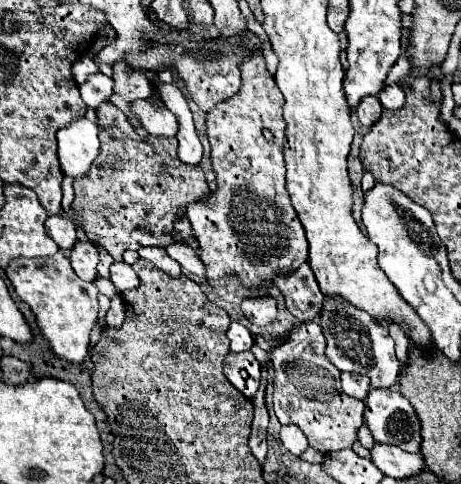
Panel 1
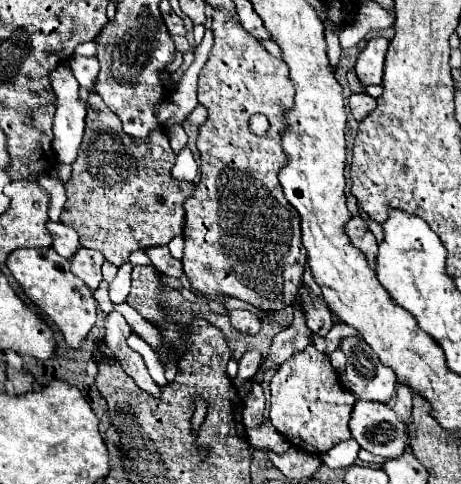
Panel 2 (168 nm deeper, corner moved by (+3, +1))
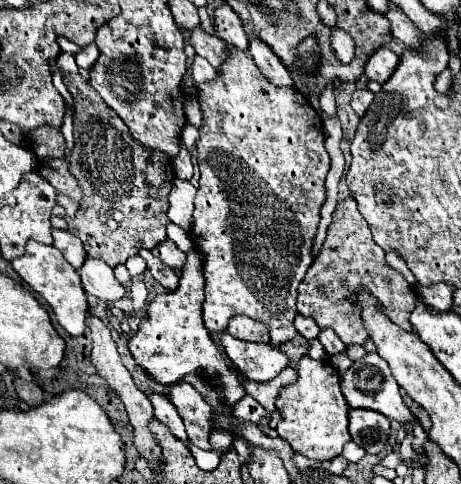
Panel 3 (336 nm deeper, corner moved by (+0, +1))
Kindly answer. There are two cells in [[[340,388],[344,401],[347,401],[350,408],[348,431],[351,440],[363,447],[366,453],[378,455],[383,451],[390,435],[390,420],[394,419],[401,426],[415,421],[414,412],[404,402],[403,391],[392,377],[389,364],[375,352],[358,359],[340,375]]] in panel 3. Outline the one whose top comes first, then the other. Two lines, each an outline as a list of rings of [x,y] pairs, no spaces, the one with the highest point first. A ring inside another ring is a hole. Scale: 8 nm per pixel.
[[[375,352],[368,353],[353,363],[350,369],[340,375],[340,388],[344,401],[350,409],[367,409],[375,411],[389,420],[394,419],[399,425],[409,425],[415,421],[414,412],[404,402],[403,391],[392,377],[389,364]]]
[[[350,409],[348,431],[351,440],[366,453],[378,455],[390,435],[389,418],[367,409]]]

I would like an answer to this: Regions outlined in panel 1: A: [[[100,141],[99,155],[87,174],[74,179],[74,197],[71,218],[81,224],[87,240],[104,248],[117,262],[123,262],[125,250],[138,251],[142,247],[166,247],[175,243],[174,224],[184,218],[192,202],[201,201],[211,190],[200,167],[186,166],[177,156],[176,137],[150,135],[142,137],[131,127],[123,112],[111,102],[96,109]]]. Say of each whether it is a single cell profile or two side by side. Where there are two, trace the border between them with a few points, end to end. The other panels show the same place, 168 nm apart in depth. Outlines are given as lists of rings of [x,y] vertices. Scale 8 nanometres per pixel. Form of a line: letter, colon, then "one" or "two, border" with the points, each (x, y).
A: one

